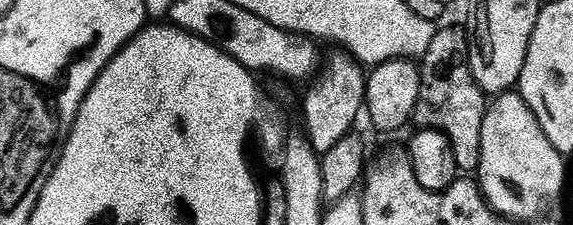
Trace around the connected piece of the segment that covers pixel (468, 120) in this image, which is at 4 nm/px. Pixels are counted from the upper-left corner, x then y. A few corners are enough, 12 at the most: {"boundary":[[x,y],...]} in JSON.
{"boundary":[[439,27],[420,57],[411,123],[475,171],[486,96],[466,34]]}

